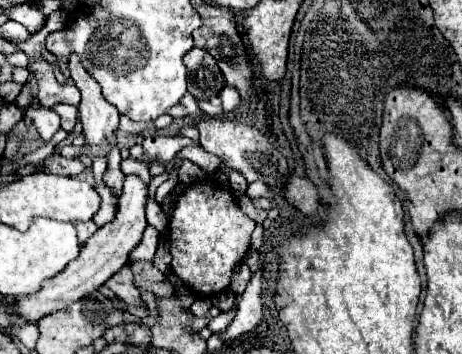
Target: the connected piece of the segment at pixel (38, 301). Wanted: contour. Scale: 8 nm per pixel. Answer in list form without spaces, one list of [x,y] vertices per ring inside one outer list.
[[[136,174],[126,176],[124,190],[118,200],[116,218],[110,224],[104,224],[102,228],[98,228],[98,232],[92,238],[88,238],[88,242],[82,246],[80,256],[76,260],[72,260],[72,264],[68,264],[68,268],[64,268],[64,272],[56,274],[52,280],[46,280],[42,284],[40,292],[36,292],[36,296],[16,298],[16,312],[20,312],[20,316],[24,316],[28,322],[36,322],[42,316],[52,314],[60,308],[72,306],[80,298],[98,290],[110,276],[114,276],[128,262],[130,252],[140,244],[142,234],[148,226],[146,224],[146,202],[148,202],[146,184]]]

